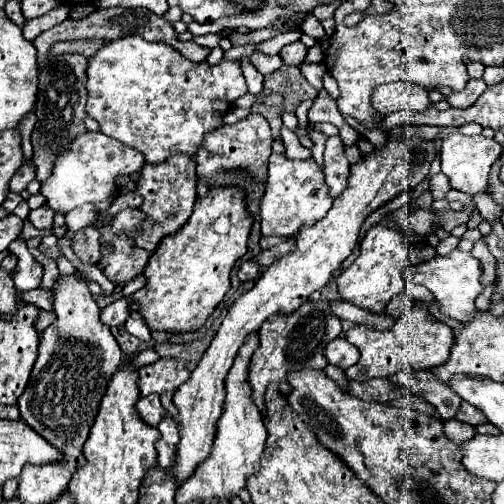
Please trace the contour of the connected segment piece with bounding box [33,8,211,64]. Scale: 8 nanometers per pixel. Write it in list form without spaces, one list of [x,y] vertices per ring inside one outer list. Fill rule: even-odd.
[[[107,8],[107,10],[95,10],[91,16],[83,18],[83,20],[65,20],[63,24],[57,24],[53,26],[51,30],[39,34],[35,40],[33,40],[33,46],[37,48],[37,62],[41,64],[45,60],[45,52],[49,52],[49,48],[59,42],[59,40],[79,40],[79,38],[99,38],[99,40],[115,40],[115,38],[121,38],[121,36],[131,36],[131,34],[141,34],[145,40],[149,42],[165,42],[165,44],[171,44],[173,48],[177,48],[187,60],[193,60],[193,62],[203,62],[207,58],[207,54],[211,52],[211,48],[205,48],[205,46],[197,46],[195,42],[179,42],[177,40],[177,32],[173,30],[173,26],[153,14],[151,10],[147,8]]]

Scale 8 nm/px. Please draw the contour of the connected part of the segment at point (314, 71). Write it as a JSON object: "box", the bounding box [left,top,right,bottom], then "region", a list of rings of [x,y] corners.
{"box":[300,62,327,90],"region":[[[303,62],[300,66],[300,71],[305,76],[309,84],[313,86],[316,90],[321,90],[323,88],[323,76],[327,69],[325,65],[321,63],[306,63]]]}

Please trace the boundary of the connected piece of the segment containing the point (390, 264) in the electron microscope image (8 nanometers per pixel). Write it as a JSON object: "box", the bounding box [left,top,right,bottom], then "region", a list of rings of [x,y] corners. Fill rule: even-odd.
{"box":[337,226,409,314],"region":[[[373,226],[359,246],[359,256],[337,276],[337,290],[341,300],[351,302],[367,312],[383,314],[387,302],[405,290],[403,270],[409,264],[405,236],[399,230],[387,226]]]}

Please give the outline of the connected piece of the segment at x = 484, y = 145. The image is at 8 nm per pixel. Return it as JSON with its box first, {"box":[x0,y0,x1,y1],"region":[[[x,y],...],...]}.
{"box":[441,132,501,194],"region":[[[451,132],[443,140],[443,158],[441,158],[441,170],[449,178],[449,186],[453,190],[465,192],[465,194],[489,194],[489,170],[493,162],[501,156],[501,146],[493,138],[485,136],[465,136],[459,132]]]}

